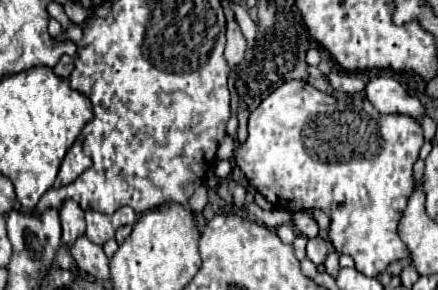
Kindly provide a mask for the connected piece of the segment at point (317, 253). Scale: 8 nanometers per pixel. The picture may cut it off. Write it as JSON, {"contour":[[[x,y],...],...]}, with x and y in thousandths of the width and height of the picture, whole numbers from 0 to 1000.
{"contour":[[[721,814],[721,821],[708,821],[703,828],[703,848],[699,848],[699,883],[726,917],[726,910],[740,910],[744,883],[749,883],[749,848],[744,848],[744,828]]]}

